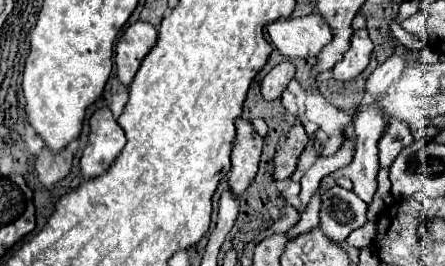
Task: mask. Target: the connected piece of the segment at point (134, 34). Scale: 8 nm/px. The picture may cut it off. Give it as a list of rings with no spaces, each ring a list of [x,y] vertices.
[[[135,21],[125,29],[115,47],[117,77],[123,85],[131,85],[135,73],[141,67],[141,61],[151,51],[155,41],[157,41],[157,29],[151,23]]]

